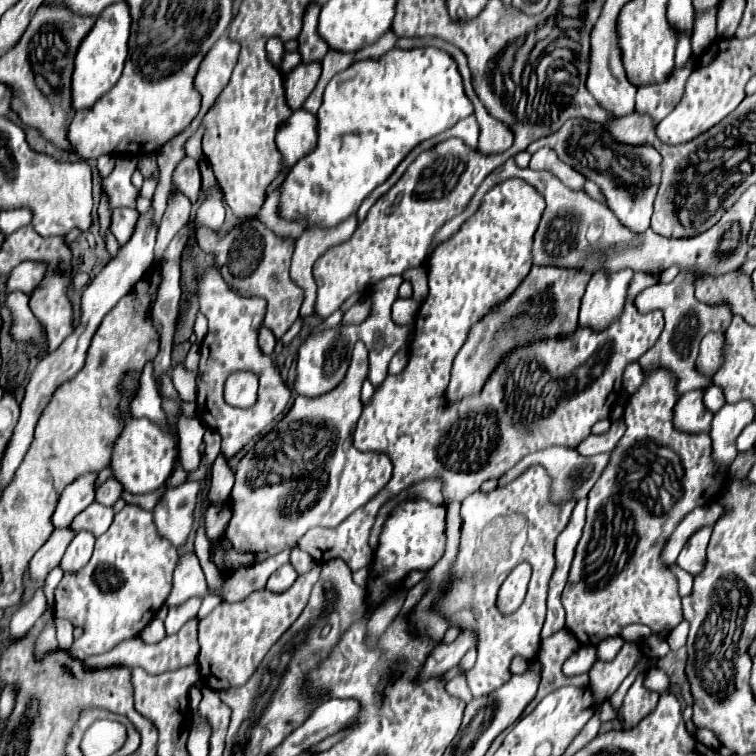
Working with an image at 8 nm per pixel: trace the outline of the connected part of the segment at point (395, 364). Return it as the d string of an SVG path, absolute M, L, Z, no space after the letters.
M400 351L394 355L388 366L388 374L397 375L403 371L408 363L408 352Z

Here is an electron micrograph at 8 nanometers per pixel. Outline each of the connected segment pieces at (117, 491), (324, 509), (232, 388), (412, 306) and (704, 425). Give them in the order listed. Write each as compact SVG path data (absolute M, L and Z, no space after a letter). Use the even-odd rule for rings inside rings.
M110 477L110 479L106 479L106 481L96 489L96 503L106 505L106 507L112 507L112 505L122 497L122 491L124 491L122 483L120 483L118 479Z
M361 341L356 343L346 379L330 393L322 397L296 397L288 415L266 435L254 449L238 463L236 483L232 489L232 521L222 539L226 559L232 561L236 549L248 549L252 553L266 551L270 555L284 549L294 549L298 539L310 527L336 527L352 511L368 503L390 479L392 463L384 453L362 453L350 443L350 435L362 413L360 389L368 377L368 351Z
M234 373L226 379L224 385L224 399L232 407L252 407L256 403L258 391L258 377L248 373Z
M396 299L392 305L392 321L396 325L410 325L414 323L418 309L420 309L420 303L416 303L414 299Z
M688 391L680 397L680 401L674 407L674 427L686 433L708 433L712 413L706 409L702 401L704 391Z

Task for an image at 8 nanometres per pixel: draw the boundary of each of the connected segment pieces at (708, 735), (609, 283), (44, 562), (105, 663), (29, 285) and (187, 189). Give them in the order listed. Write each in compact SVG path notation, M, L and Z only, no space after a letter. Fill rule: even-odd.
M706 727L696 729L696 739L698 739L702 745L710 747L710 749L718 749L718 747L722 745L720 739L714 735L714 731L710 731L710 729L706 729Z
M606 269L596 271L582 297L580 325L596 331L608 327L622 313L632 275L634 271L630 269L620 269L616 273L608 273Z
M70 527L68 529L54 529L50 539L44 543L44 547L38 549L38 553L30 561L32 579L46 579L46 575L60 563L72 537L74 537L74 531Z
M192 619L188 621L176 635L170 635L170 637L164 637L160 643L156 645L146 645L142 643L140 637L134 637L134 639L128 639L124 643L120 643L118 647L114 647L112 651L104 653L104 655L96 655L96 657L90 657L90 659L84 659L82 663L86 665L86 669L102 669L102 667L110 667L110 665L126 665L126 667L142 667L146 669L148 673L164 673L164 671L172 671L172 669L180 669L180 667L186 667L186 665L192 665L196 661L196 655L198 655L198 641L196 641L196 631L198 631L198 621Z
M24 261L10 273L6 293L22 291L22 293L30 295L38 287L38 283L44 279L44 275L46 275L46 263Z
M186 157L174 171L174 183L192 203L196 203L200 197L200 187L202 187L198 163L194 159Z

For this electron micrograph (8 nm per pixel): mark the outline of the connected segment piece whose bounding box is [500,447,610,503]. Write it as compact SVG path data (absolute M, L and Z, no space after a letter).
M548 447L548 449L542 449L542 451L536 451L536 453L530 453L526 455L520 463L516 463L504 477L500 477L500 485L506 485L510 483L512 479L516 479L518 475L522 475L526 471L526 467L530 465L544 465L548 475L552 477L552 501L558 503L560 499L566 501L570 497L584 497L590 493L590 489L594 487L594 483L598 481L598 477L602 475L606 463L610 461L610 453L598 454L592 457L584 457L580 455L575 449L575 457L572 457L572 449L566 449L566 447Z

